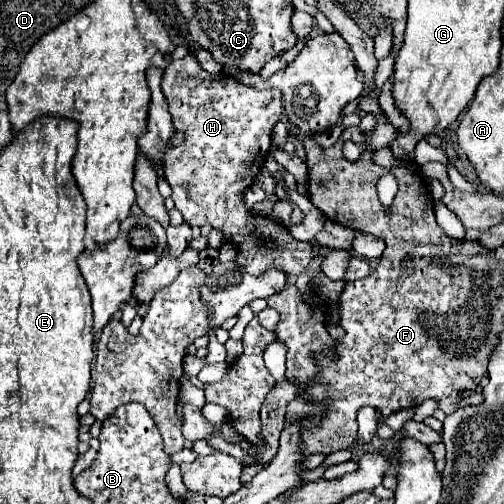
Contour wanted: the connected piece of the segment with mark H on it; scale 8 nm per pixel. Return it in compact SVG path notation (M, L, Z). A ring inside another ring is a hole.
M188 52L182 60L174 60L162 76L162 92L168 100L168 108L172 114L172 122L176 130L182 130L188 134L188 140L182 146L174 146L168 150L168 156L164 158L164 174L172 188L172 200L176 204L176 210L182 212L184 220L190 226L204 226L210 224L216 230L224 232L224 238L234 246L238 252L236 264L240 264L248 274L260 278L268 270L280 270L286 276L300 276L306 272L310 262L314 260L314 246L310 242L296 240L288 226L284 226L278 220L272 220L268 216L258 216L248 212L244 204L246 188L254 183L260 168L264 162L264 156L268 156L268 148L272 144L272 126L280 120L282 114L282 94L280 90L256 90L252 86L246 86L238 82L232 76L226 74L208 74L200 62L196 60L196 52ZM272 232L276 232L282 240L274 240ZM258 240L260 244L252 244Z

